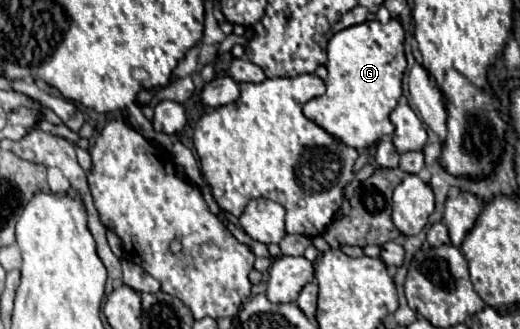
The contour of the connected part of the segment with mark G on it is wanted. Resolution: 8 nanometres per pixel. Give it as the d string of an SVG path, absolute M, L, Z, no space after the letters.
M391 18L387 24L371 20L337 32L329 40L327 56L327 92L309 100L303 106L303 114L357 150L373 146L383 136L393 134L389 114L395 110L403 94L401 80L407 66L403 52L403 26L399 18Z

